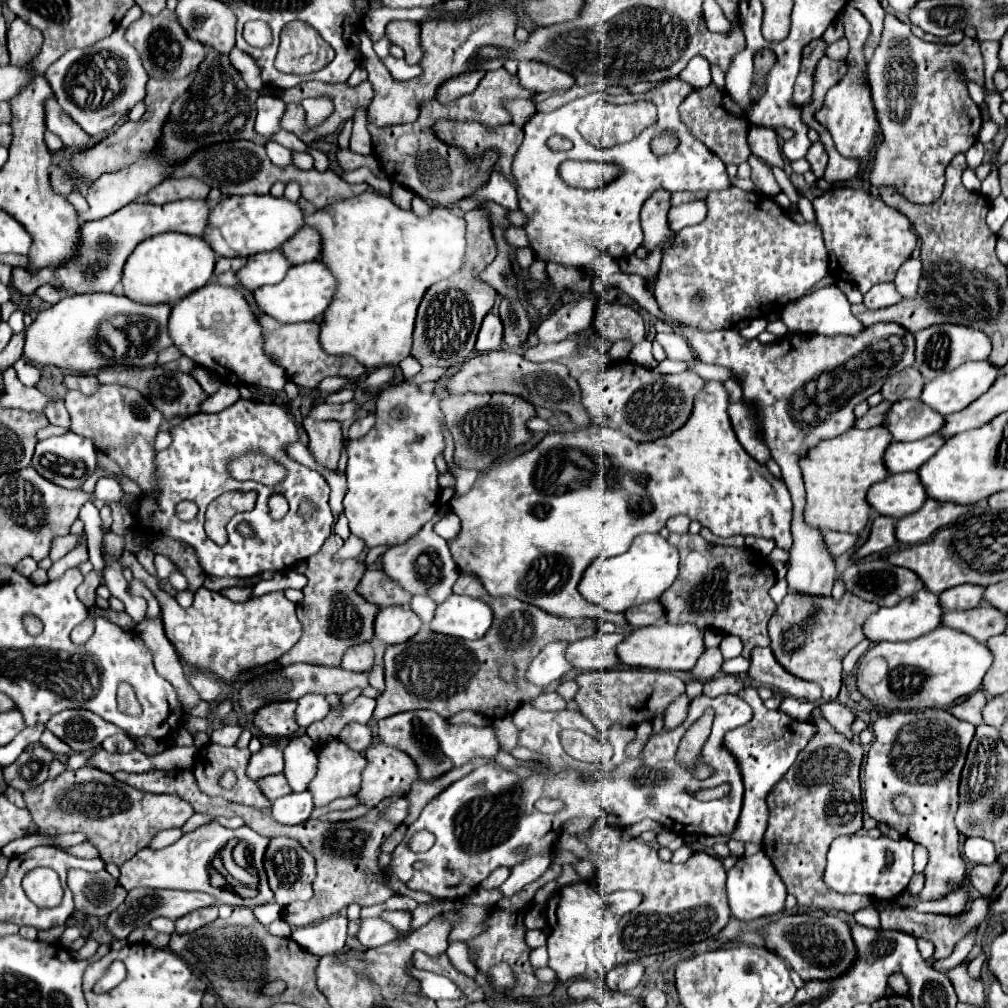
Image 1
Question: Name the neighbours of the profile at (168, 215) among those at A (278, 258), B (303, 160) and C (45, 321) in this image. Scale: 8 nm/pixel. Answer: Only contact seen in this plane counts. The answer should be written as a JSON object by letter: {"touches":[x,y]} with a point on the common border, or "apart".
{"A":"apart","B":"apart","C":{"touches":[89,292]}}

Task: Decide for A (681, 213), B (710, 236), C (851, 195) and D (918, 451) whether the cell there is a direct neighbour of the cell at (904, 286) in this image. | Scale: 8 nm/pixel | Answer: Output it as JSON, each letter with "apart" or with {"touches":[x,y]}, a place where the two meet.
{"A":"apart","B":"apart","C":{"touches":[899,267]},"D":"apart"}

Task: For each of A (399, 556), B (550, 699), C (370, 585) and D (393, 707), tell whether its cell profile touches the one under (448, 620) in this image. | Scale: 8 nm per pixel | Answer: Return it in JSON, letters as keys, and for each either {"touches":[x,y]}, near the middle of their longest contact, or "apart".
{"A":{"touches":[445,599]},"B":"apart","C":"apart","D":{"touches":[463,638]}}

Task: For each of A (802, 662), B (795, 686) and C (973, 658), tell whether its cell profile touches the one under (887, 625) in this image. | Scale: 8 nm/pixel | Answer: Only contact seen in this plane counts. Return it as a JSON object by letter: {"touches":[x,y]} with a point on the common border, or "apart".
{"A":{"touches":[867,619]},"B":"apart","C":{"touches":[908,639]}}

